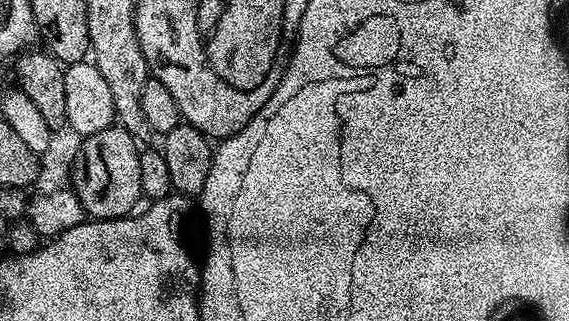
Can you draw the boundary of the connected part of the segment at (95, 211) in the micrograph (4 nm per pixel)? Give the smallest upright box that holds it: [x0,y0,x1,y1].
[69,126,143,220]

